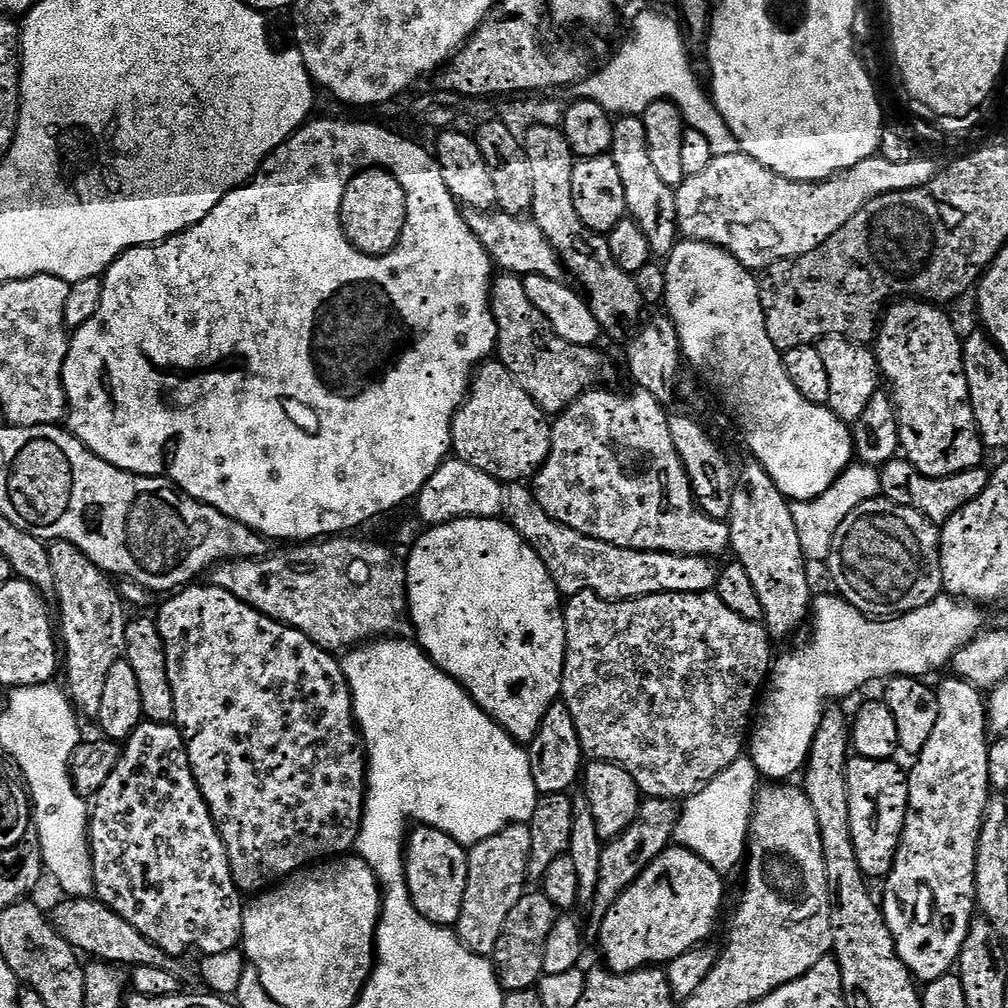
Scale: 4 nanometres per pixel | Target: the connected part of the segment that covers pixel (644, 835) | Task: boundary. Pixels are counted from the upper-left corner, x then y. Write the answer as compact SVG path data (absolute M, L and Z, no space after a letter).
M649 796L640 805L640 815L620 836L604 844L601 857L601 869L598 872L598 886L593 900L592 922L585 925L587 939L597 939L600 923L614 902L634 881L667 849L675 837L679 807L662 796Z

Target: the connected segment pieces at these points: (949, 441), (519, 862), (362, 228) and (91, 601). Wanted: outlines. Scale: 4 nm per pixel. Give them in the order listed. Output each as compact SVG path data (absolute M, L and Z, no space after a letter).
M901 298L885 311L874 341L876 362L896 405L903 455L919 472L937 478L957 476L959 472L981 467L986 455L970 402L962 336L956 333L951 318L944 311L943 307L926 300Z
M512 824L498 834L471 845L468 853L468 881L466 898L462 902L462 914L454 931L471 952L491 957L496 951L498 934L510 918L510 910L518 906L529 883L528 859L532 848L531 830L528 824Z
M384 164L365 166L360 170L360 176L364 176L364 180L360 180L360 184L350 184L346 196L346 228L352 240L362 248L360 252L364 256L364 261L389 261L389 256L396 253L396 248L404 244L404 232L408 232L408 188L404 188L404 184L396 180L396 172L392 172L392 168L384 168Z
M53 541L49 545L54 573L56 602L60 606L60 640L66 648L69 699L81 717L97 719L101 712L106 677L114 663L125 657L128 614L117 585L107 573L94 566L72 543Z

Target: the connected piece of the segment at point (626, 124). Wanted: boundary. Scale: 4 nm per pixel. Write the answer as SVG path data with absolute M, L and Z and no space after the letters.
M621 116L613 123L610 155L614 158L614 166L618 166L618 174L622 174L622 186L626 186L628 216L646 234L653 257L668 257L676 249L680 236L676 194L674 189L666 186L666 182L662 182L658 170L654 170L654 162L650 160L650 150L646 142L646 126L641 117Z

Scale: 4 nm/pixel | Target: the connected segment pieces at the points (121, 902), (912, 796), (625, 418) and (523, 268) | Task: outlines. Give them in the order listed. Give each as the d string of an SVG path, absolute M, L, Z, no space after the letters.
M141 722L128 733L126 737L120 761L114 766L113 772L105 780L105 784L96 792L94 801L90 808L90 851L92 853L92 882L95 895L104 903L107 908L114 910L134 930L138 930L154 946L158 946L166 954L177 958L183 957L183 952L188 952L191 948L197 948L204 956L213 956L223 952L231 952L241 943L244 934L244 909L245 901L242 893L232 880L232 868L228 864L228 851L224 848L224 843L220 837L220 832L216 824L212 821L212 815L208 813L208 803L204 801L204 795L200 793L200 788L196 784L196 779L192 773L192 767L188 761L188 746L184 743L184 736L176 727L171 724L153 724L151 722Z
M951 679L942 681L940 688L938 684L938 687L935 689L938 706L940 707L938 722L934 726L934 734L930 734L930 742L926 742L926 746L921 750L919 756L915 757L913 764L916 765L913 766L912 772L910 768L910 771L907 773L908 813L904 819L904 833L900 835L900 844L896 848L896 860L892 863L892 871L886 877L888 893L885 894L884 900L882 896L884 920L888 923L888 929L896 943L898 954L902 958L904 965L908 967L909 972L920 982L937 980L947 976L957 967L960 951L962 950L962 942L966 942L968 927L972 924L974 913L977 911L976 859L978 858L978 838L980 837L982 822L984 821L984 815L988 809L988 801L990 799L990 762L988 761L990 729L988 726L986 700L985 697L980 697L983 696L981 689L977 688L975 684L971 684L969 680Z
M600 386L595 390L589 390L583 396L579 396L569 408L564 409L555 417L552 424L552 449L548 455L548 461L534 477L534 495L536 501L546 510L551 520L564 524L570 530L574 530L583 536L589 536L595 540L601 540L607 544L613 544L619 548L630 550L642 550L643 552L679 552L681 556L707 556L717 558L725 551L729 551L729 525L723 520L715 520L713 516L704 513L703 508L696 502L692 491L692 481L688 478L688 471L680 461L678 450L674 446L674 438L670 434L670 416L664 413L664 408L659 404L653 393L643 390L635 390L629 396L623 396L620 392L607 392L607 387Z
M503 210L486 212L469 211L466 216L470 230L478 238L478 242L488 252L493 265L508 274L521 278L541 276L551 280L563 281L566 269L560 262L560 255L550 246L546 234L531 219L517 218Z

